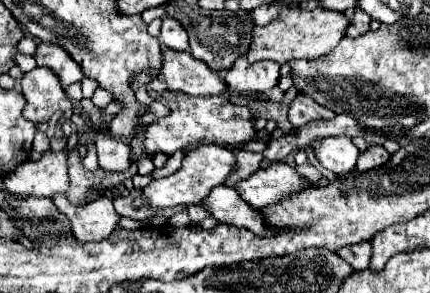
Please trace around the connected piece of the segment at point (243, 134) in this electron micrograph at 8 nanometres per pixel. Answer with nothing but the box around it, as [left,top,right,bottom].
[145,91,257,155]

